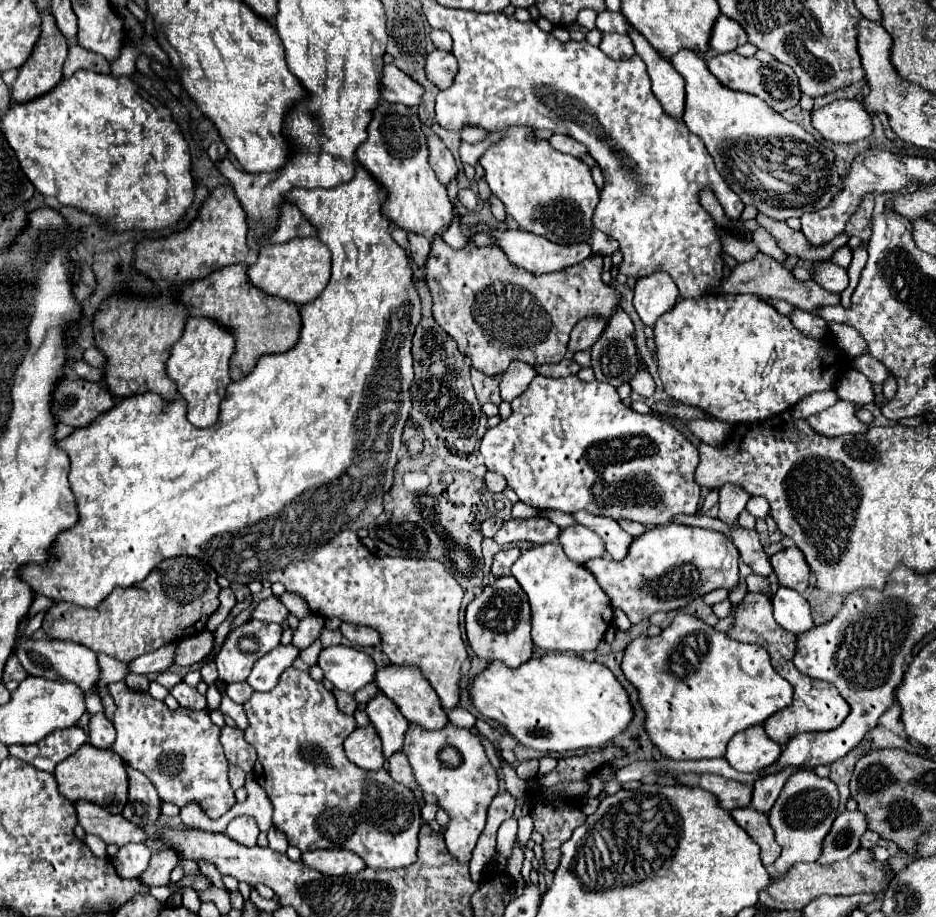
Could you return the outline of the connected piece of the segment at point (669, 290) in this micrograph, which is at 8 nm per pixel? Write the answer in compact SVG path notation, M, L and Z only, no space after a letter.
M656 271L644 279L636 279L634 285L634 307L644 325L654 325L656 319L674 307L680 293L668 273Z

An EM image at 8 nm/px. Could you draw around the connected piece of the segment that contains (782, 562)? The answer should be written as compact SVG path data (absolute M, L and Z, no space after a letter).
M790 545L790 547L782 549L780 553L772 555L770 563L774 567L774 573L776 573L780 585L792 587L800 593L804 593L808 589L810 567L808 567L802 551L796 545Z

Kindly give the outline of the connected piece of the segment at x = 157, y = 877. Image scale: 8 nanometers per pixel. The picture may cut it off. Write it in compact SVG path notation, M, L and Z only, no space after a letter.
M156 851L150 859L150 865L146 871L140 873L138 879L144 879L148 887L160 887L168 885L170 881L170 871L180 863L180 857L174 851Z

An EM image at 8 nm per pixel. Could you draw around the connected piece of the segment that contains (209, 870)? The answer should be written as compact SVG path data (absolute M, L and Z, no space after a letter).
M198 861L197 863L202 873L204 873L204 875L211 880L213 885L226 889L222 881L222 875L220 875L219 871L216 869L216 867L214 867L214 865L212 865L212 863L208 863L206 861Z

